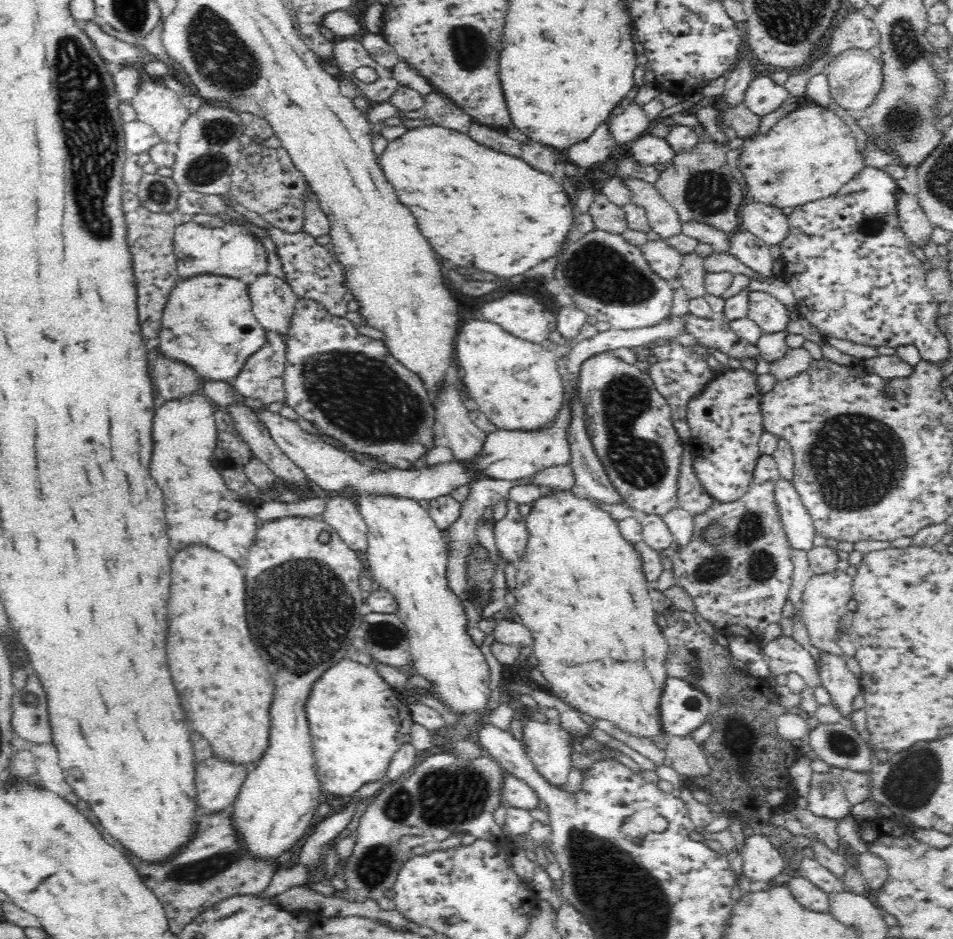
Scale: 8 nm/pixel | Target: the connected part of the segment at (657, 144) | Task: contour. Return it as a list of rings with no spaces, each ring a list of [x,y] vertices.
[[[646,132],[638,137],[628,148],[630,157],[642,164],[664,164],[673,157],[672,145],[667,139],[660,136],[652,136]]]

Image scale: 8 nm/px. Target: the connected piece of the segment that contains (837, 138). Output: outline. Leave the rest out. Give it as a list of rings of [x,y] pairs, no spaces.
[[[805,99],[774,122],[770,130],[744,137],[736,166],[745,178],[749,199],[794,209],[835,193],[864,164],[850,127],[831,107]]]

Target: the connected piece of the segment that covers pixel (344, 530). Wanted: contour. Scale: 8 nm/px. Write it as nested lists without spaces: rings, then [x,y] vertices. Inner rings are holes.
[[[348,495],[330,496],[326,498],[322,513],[339,538],[363,555],[367,548],[367,526],[355,498]]]

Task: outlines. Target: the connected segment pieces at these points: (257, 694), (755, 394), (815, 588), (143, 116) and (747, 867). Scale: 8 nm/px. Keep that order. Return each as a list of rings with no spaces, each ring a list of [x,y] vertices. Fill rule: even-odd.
[[[190,544],[172,556],[168,598],[168,666],[180,692],[190,728],[204,734],[216,755],[240,761],[249,769],[263,753],[268,740],[269,708],[272,702],[272,678],[250,640],[246,620],[246,580],[242,566],[232,557],[208,545]]]
[[[729,368],[726,374],[710,381],[702,390],[702,395],[699,395],[689,406],[688,425],[692,432],[690,448],[694,458],[693,468],[706,492],[716,501],[736,500],[748,490],[757,461],[762,454],[758,444],[760,436],[766,432],[762,425],[762,413],[760,413],[760,398],[763,392],[756,383],[756,376],[756,373],[743,368],[740,370]]]
[[[838,569],[826,574],[812,575],[804,586],[801,600],[798,603],[801,622],[808,630],[809,643],[824,654],[844,655],[836,641],[840,637],[838,632],[840,619],[847,612],[846,606],[853,596],[851,588],[852,577]]]
[[[144,78],[131,105],[136,110],[137,119],[149,124],[162,141],[176,143],[184,121],[191,115],[180,103],[180,95],[163,85],[160,79]]]
[[[767,832],[745,836],[744,844],[739,850],[743,858],[743,874],[750,881],[767,882],[782,879],[778,872],[786,870],[784,864],[788,862],[783,858],[782,852],[770,842]]]

